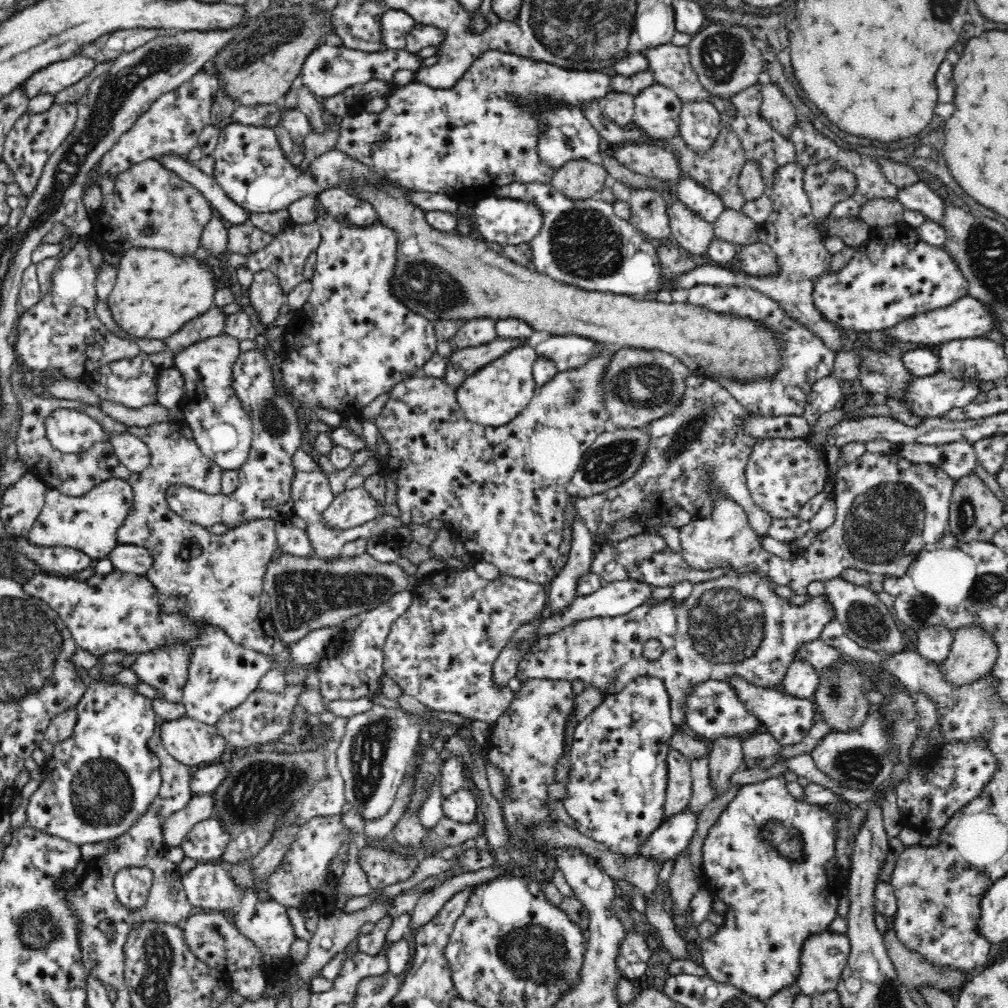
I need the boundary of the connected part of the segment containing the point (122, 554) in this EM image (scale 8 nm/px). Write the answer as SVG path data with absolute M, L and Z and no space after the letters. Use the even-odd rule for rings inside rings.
M120 544L109 554L114 569L123 574L136 574L148 576L148 572L154 568L154 557L147 549L130 544Z

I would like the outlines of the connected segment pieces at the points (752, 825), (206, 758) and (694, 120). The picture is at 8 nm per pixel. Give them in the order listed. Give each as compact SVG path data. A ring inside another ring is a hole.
M780 776L763 780L761 783L750 783L742 785L732 801L726 804L718 821L710 827L709 833L703 840L701 861L701 879L702 885L710 893L714 900L720 900L728 906L728 912L725 914L725 922L718 928L717 933L711 936L711 939L704 939L700 944L700 963L706 968L708 976L716 982L734 985L748 996L756 1000L768 1000L783 988L789 987L796 982L798 978L800 955L802 945L806 939L813 934L820 934L828 931L830 922L838 916L838 900L841 894L840 868L837 864L837 822L842 818L850 818L852 806L847 802L832 802L832 804L811 805L794 798L786 789L786 779Z
M187 714L160 724L158 741L178 762L186 766L214 763L224 754L225 738L217 727L210 726Z
M708 101L684 102L680 110L680 136L694 152L708 150L722 131L725 117Z

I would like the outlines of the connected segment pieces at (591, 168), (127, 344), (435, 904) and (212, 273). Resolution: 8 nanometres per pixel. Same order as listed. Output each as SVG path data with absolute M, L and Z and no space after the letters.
M570 160L555 169L551 186L574 201L597 197L604 188L607 170L600 164Z
M78 236L71 250L59 260L49 292L32 308L21 311L14 350L18 360L37 372L59 368L72 380L83 380L89 372L112 360L131 359L139 353L134 342L119 339L98 319L94 311L97 270L90 263L90 249L81 237Z
M490 867L482 870L456 875L448 879L443 885L436 887L429 893L424 893L418 898L416 905L411 912L411 921L408 929L416 932L424 923L430 922L430 919L438 914L446 900L450 900L458 890L468 888L470 884L484 883L488 880L496 878L498 875L513 874L514 872L506 872L504 869L492 869Z
M130 248L125 250L120 257L121 259L119 260L119 265L117 268L116 282L113 290L109 294L107 305L109 306L110 312L112 312L114 320L116 320L116 322L118 322L120 325L120 328L132 336L158 340L169 338L172 336L172 334L178 333L178 330L181 330L188 321L198 318L198 316L204 314L207 310L210 310L210 308L216 304L215 294L218 292L220 287L218 285L221 285L220 278L218 278L218 270L213 266L208 265L207 262L204 263L202 260L198 260L194 256L194 253L184 254L183 256L176 256L167 250Z

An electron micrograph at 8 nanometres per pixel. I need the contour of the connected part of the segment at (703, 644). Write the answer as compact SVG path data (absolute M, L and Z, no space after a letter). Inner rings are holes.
M764 573L728 574L702 583L694 583L691 596L684 601L668 598L664 601L647 601L623 616L584 618L574 620L558 632L546 634L527 652L520 662L517 678L522 681L549 679L550 681L575 682L580 680L584 688L594 687L606 693L616 694L630 682L642 676L658 678L664 682L670 697L670 718L675 730L692 733L687 726L687 700L696 686L708 680L729 681L742 678L753 686L770 688L782 684L795 654L809 642L819 638L822 629L835 617L833 605L824 596L814 597L803 606L795 606L775 592L770 577ZM648 640L659 640L664 648L662 656L652 662L642 656L642 648Z

